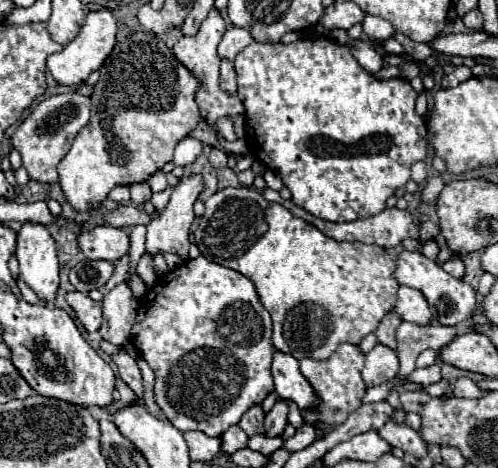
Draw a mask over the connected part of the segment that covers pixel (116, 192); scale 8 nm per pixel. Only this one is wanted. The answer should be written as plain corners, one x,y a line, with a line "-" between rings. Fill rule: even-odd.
124,185
124,187
114,187
108,197
110,197
114,203
118,203
118,205
128,203
128,201
130,201
130,189
128,189
126,185

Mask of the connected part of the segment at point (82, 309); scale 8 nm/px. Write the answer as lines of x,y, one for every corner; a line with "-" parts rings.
80,291
68,293
66,301
74,309
78,321
84,325
84,329
88,333
92,333
92,331
96,331
100,327
100,323
102,323
102,307
96,301
92,301
88,295
84,295

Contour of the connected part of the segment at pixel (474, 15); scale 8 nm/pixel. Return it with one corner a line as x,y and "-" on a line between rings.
476,9
476,11
470,11
468,15
464,15
464,25
468,27
468,29
474,29
474,31
478,31
478,29
482,29
482,15
480,15
480,11

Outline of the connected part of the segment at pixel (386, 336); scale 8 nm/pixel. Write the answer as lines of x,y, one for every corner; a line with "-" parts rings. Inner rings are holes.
394,311
386,313
384,319
380,321
378,329
376,329
376,337
378,337
378,341
380,341
382,345
390,347
390,349
396,349
396,329
398,329
400,323
402,323
402,319
400,319

